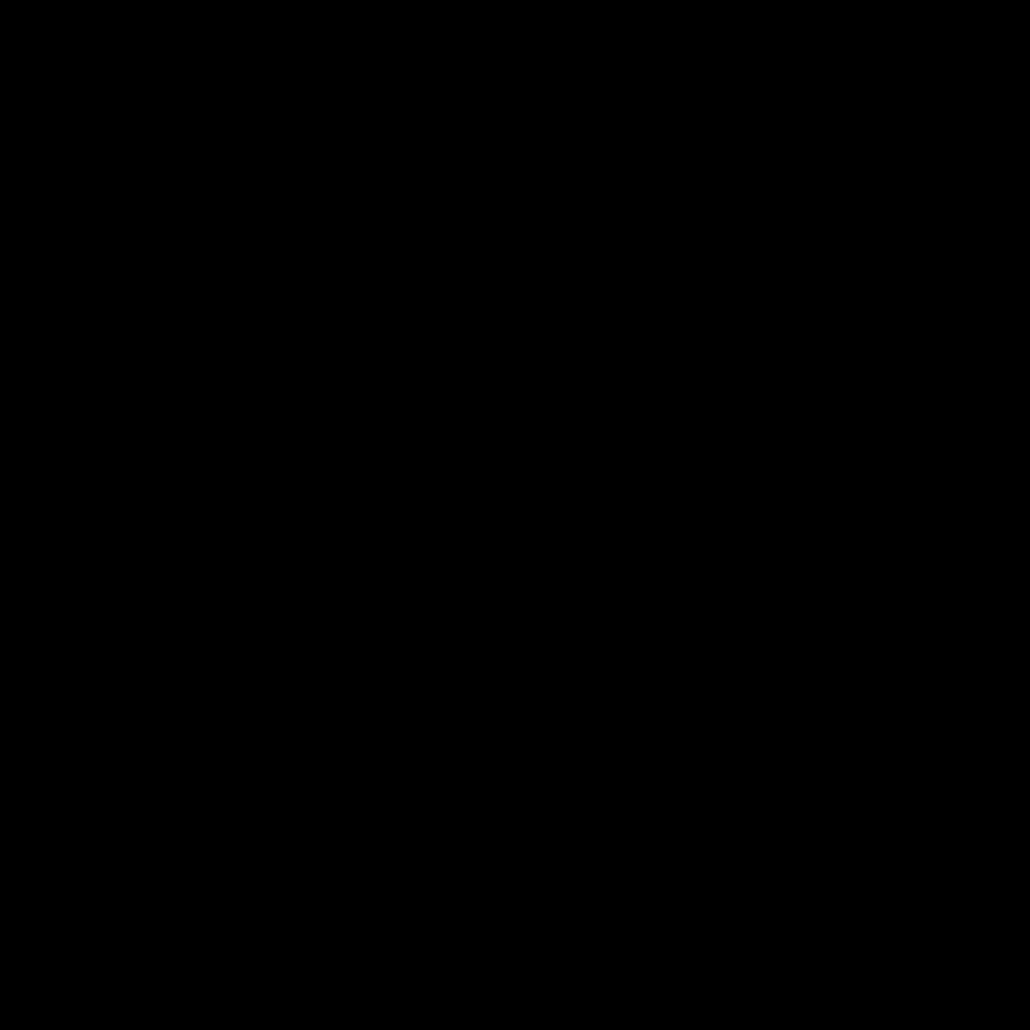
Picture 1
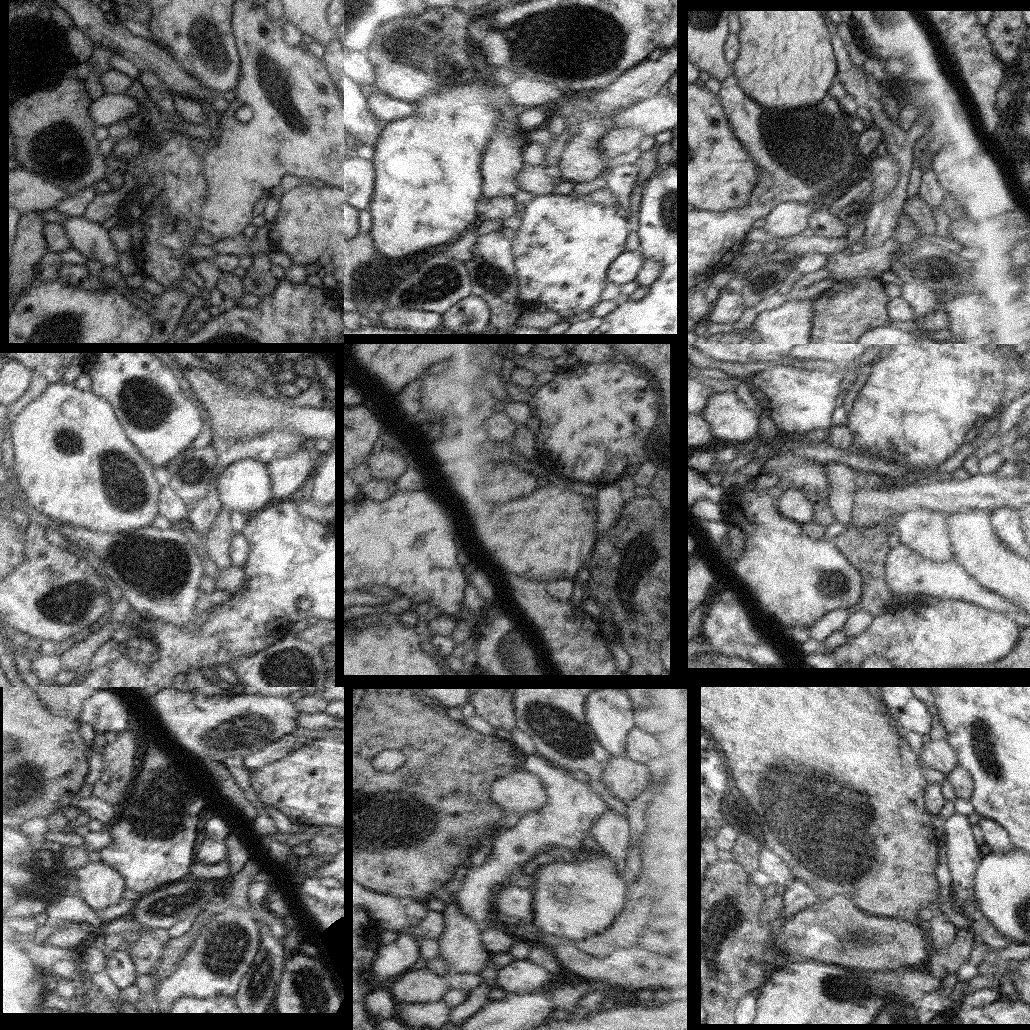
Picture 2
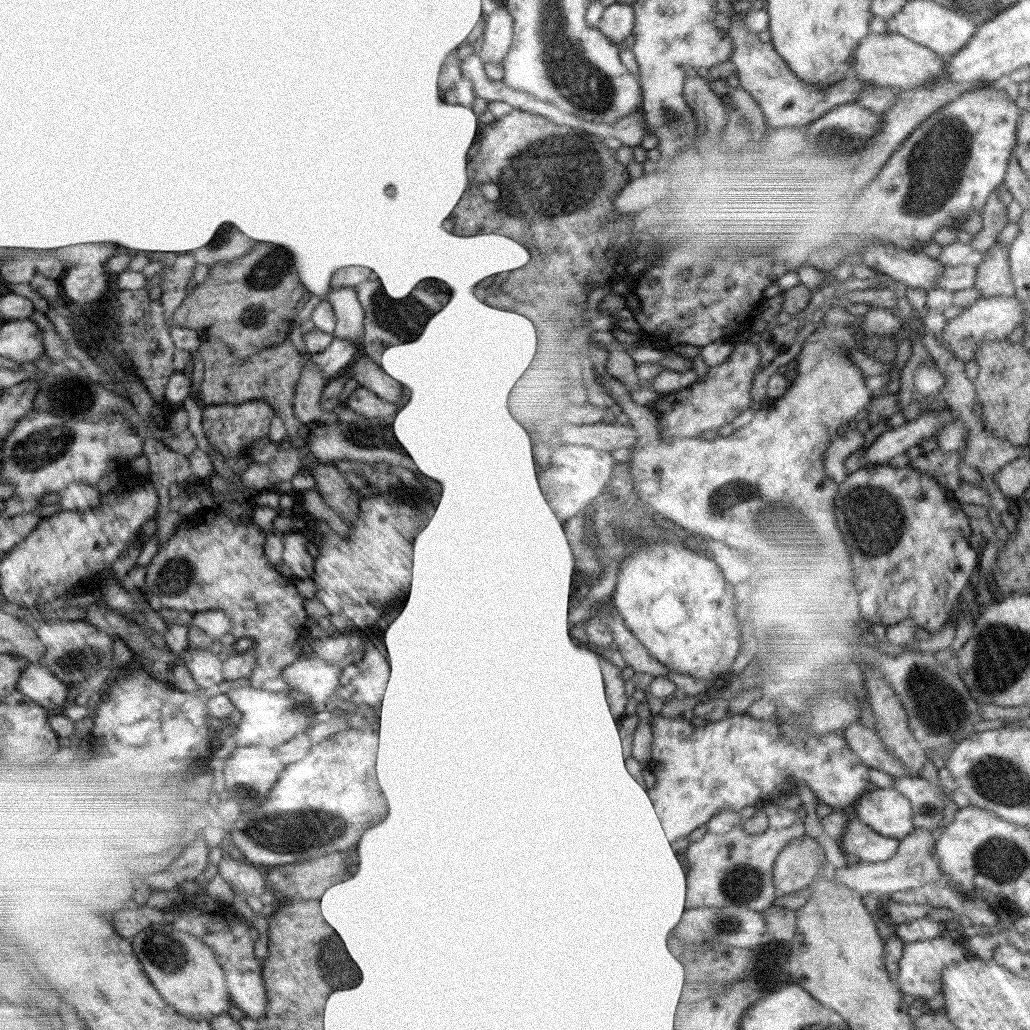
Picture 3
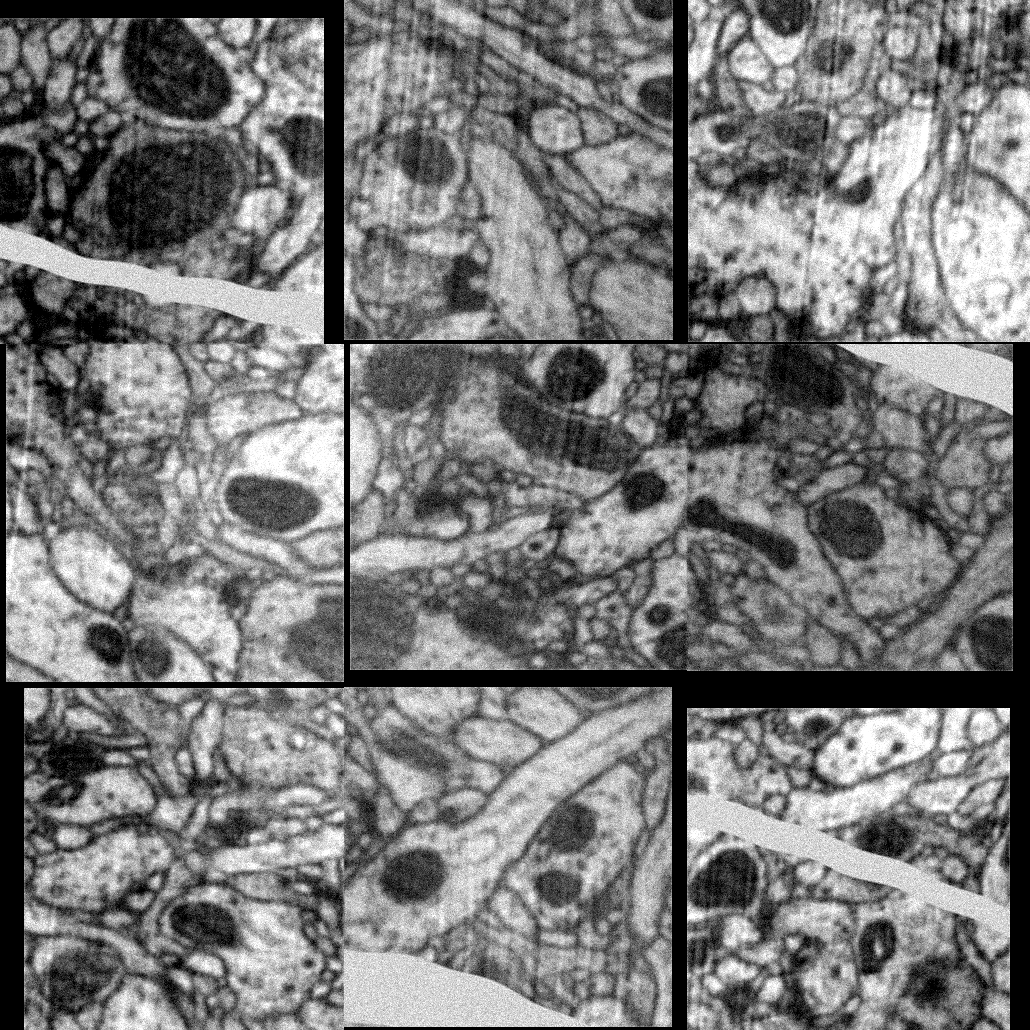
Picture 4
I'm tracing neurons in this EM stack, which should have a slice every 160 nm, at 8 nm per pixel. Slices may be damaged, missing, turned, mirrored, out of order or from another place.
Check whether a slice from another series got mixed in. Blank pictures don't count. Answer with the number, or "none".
none

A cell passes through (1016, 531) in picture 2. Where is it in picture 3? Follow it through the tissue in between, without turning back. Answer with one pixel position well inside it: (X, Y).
(38, 682)

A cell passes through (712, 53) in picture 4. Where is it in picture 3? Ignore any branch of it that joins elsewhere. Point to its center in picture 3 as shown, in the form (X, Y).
(307, 403)

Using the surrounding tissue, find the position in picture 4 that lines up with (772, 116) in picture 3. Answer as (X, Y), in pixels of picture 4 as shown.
(405, 788)

